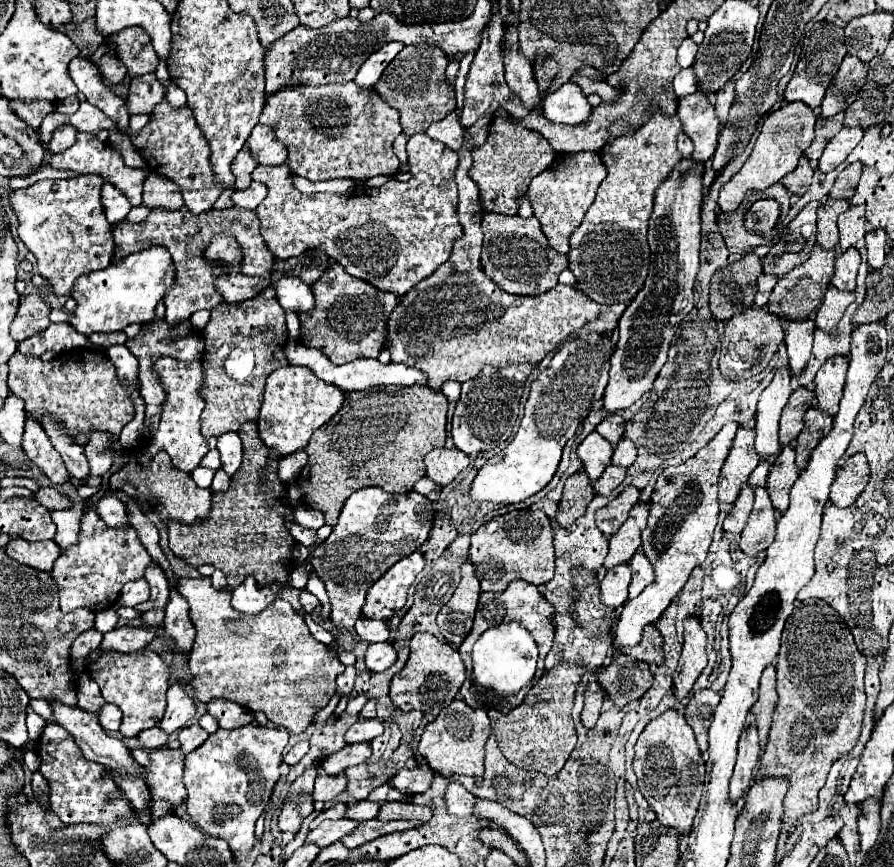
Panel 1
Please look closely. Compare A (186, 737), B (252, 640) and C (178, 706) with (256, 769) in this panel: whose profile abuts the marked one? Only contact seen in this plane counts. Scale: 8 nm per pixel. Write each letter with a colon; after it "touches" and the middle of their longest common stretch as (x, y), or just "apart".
A: touches (199, 746)
B: touches (284, 728)
C: apart

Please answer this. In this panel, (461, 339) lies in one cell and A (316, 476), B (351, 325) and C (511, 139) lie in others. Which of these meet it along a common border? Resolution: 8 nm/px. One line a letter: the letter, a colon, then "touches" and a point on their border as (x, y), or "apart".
A: touches (434, 390)
B: touches (387, 322)
C: touches (472, 165)

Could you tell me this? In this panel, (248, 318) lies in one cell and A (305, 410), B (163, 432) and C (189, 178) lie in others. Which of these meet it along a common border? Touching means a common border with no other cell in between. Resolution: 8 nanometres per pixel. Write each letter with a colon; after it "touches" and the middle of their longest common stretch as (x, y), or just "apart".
A: touches (264, 388)
B: touches (202, 400)
C: apart

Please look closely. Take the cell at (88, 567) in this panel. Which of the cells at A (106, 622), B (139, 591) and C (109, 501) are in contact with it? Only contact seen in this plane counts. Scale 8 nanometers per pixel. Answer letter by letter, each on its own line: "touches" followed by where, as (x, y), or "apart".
A: touches (104, 610)
B: touches (126, 583)
C: touches (108, 524)

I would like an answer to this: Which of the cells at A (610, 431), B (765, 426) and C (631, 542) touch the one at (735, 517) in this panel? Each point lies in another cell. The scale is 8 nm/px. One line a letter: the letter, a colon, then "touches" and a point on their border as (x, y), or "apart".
A: apart
B: apart
C: apart

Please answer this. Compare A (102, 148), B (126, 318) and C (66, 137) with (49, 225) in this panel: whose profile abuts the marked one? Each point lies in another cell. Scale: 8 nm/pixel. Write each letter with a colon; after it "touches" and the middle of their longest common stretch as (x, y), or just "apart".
A: touches (94, 173)
B: touches (88, 274)
C: apart

